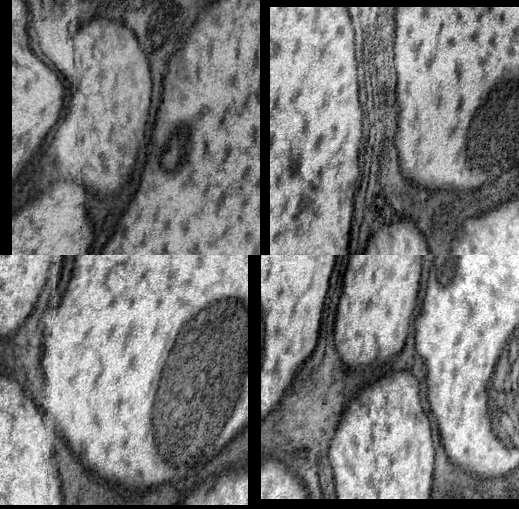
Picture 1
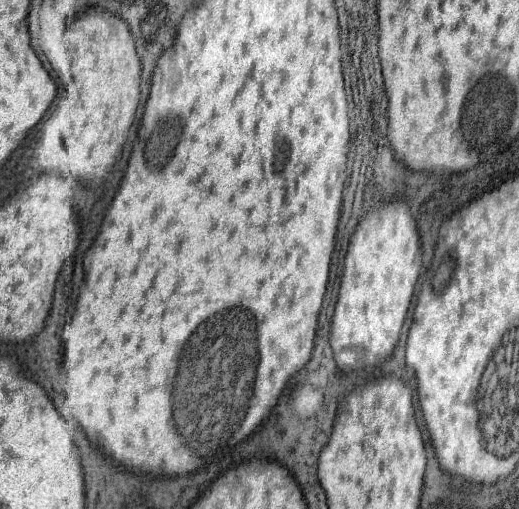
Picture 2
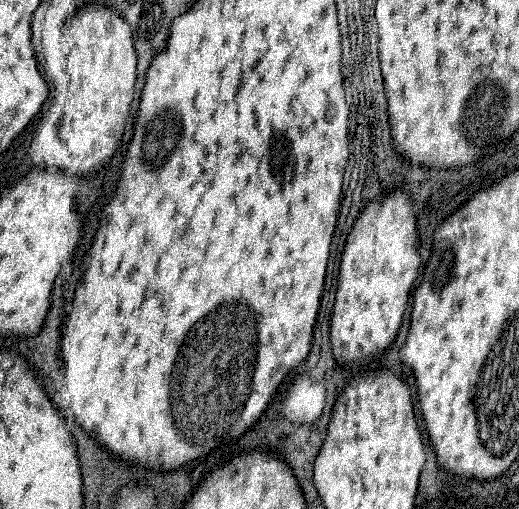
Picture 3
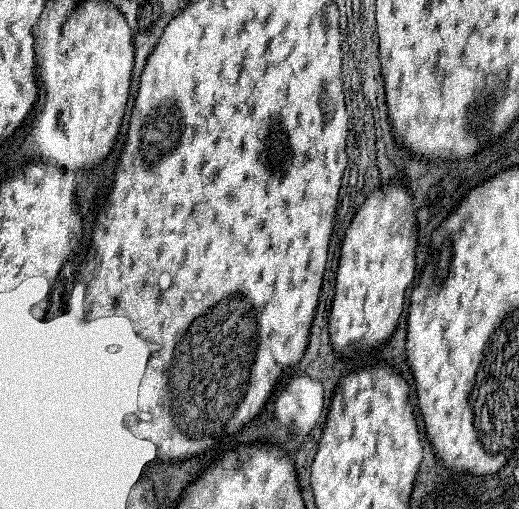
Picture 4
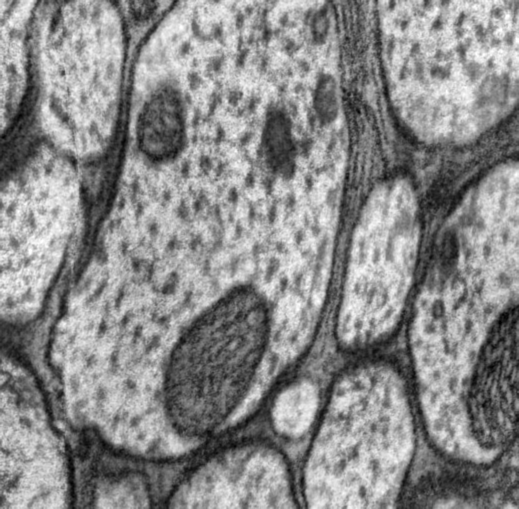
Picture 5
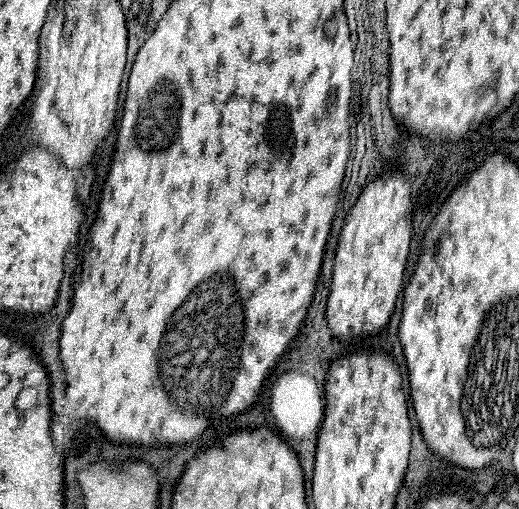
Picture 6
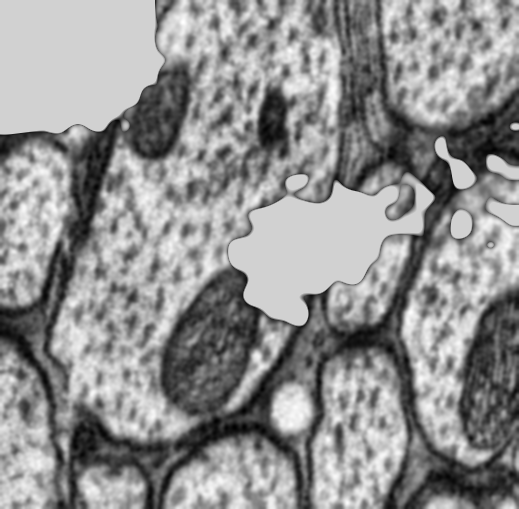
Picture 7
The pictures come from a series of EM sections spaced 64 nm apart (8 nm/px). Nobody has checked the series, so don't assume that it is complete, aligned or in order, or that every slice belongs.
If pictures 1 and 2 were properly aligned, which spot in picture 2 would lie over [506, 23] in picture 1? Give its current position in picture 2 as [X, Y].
[490, 13]

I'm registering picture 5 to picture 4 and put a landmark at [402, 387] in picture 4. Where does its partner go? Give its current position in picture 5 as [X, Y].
[403, 387]

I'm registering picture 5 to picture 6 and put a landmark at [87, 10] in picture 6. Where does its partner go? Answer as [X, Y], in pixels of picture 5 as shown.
[78, 9]

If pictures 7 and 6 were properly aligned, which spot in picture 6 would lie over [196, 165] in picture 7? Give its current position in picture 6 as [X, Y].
[197, 157]

